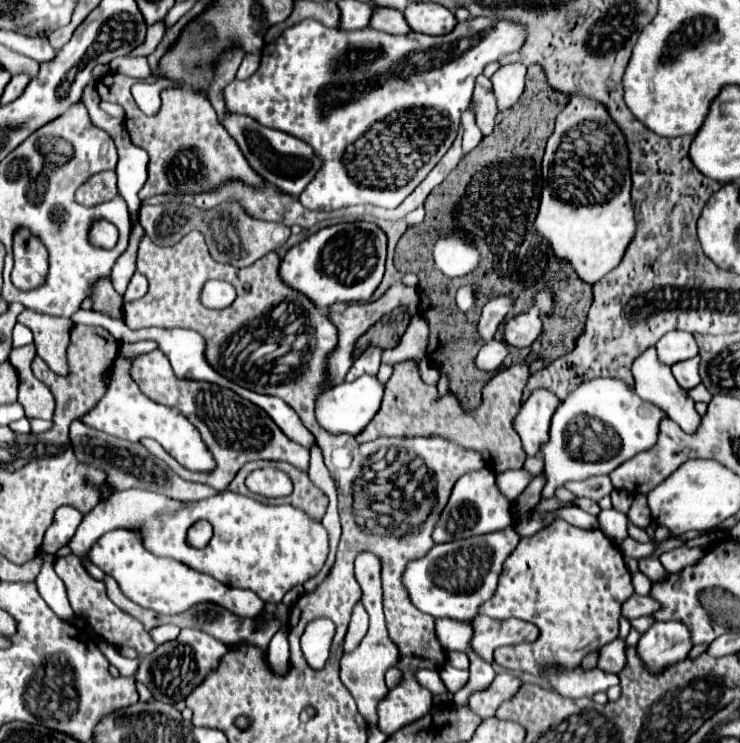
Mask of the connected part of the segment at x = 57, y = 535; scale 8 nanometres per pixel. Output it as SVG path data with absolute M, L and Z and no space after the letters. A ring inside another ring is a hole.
M59 507L51 527L45 533L43 545L67 545L81 523L83 515L73 507Z

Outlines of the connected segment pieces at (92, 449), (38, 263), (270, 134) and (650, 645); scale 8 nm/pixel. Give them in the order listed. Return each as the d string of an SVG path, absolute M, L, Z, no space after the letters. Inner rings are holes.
M81 421L71 423L69 439L71 439L71 445L73 445L77 459L83 465L91 465L95 469L105 471L105 475L107 475L105 483L109 483L111 489L131 489L131 487L133 489L145 489L145 491L153 491L153 493L163 493L165 497L175 499L175 501L183 501L183 503L203 501L203 499L209 499L209 497L219 493L205 483L181 479L175 471L169 469L169 465L165 465L159 457L149 453L141 443L131 443L131 441L125 441L125 439L119 439L119 437L99 433L95 429L89 429Z
M21 229L13 237L14 267L12 283L21 290L31 290L45 282L49 263L48 251L37 237Z
M225 111L223 127L237 141L237 145L239 145L241 153L245 155L245 159L249 161L249 165L269 185L279 187L281 191L289 193L291 197L299 197L301 195L301 191L315 177L315 173L317 173L319 165L321 165L317 161L313 149L309 149L309 145L305 145L301 139L295 139L293 135L287 135L283 131L277 131L277 129L269 129L269 127L261 125L259 121L255 121L249 115Z
M667 621L651 625L651 629L641 635L637 653L651 675L661 675L665 669L669 669L669 665L673 667L683 661L691 647L689 629L677 621Z

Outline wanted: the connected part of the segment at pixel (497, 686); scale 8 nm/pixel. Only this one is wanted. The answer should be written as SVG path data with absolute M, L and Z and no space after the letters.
M499 673L493 680L493 683L481 691L475 693L475 697L471 697L469 701L469 709L473 713L477 713L481 719L495 715L495 711L499 709L499 705L503 701L507 701L509 697L513 697L517 693L517 689L521 687L521 681L509 673Z

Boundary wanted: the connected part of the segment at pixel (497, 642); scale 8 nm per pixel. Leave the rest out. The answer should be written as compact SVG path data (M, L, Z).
M477 615L473 621L471 649L487 663L493 663L493 651L501 645L517 645L525 641L535 641L539 629L533 623L521 619L497 621L485 615Z

